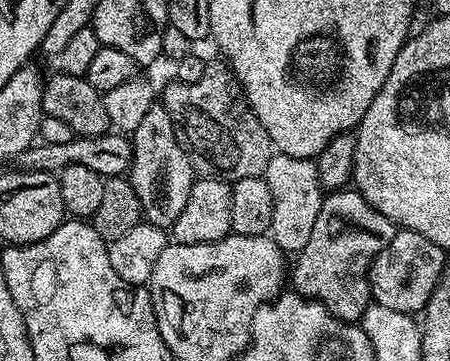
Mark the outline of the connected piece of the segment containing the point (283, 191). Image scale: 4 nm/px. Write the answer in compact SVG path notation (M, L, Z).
M276 152L266 164L262 176L266 184L270 184L270 196L274 196L274 220L270 236L285 252L298 252L306 248L306 240L310 240L314 220L318 220L318 212L326 197L320 185L315 161Z

